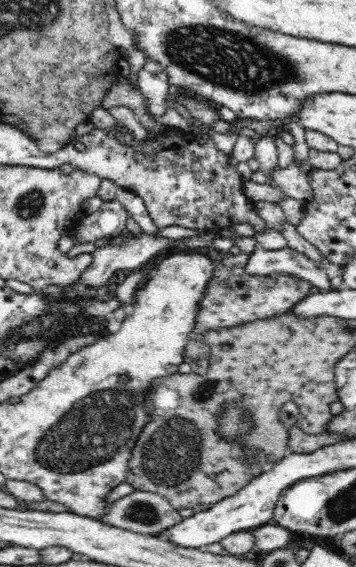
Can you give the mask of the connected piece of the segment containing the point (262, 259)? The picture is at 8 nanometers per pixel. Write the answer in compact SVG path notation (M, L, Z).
M256 245L254 250L245 257L246 272L252 275L268 276L274 272L284 275L295 275L311 283L315 292L332 292L331 279L324 269L316 267L307 255L290 248L265 250Z

